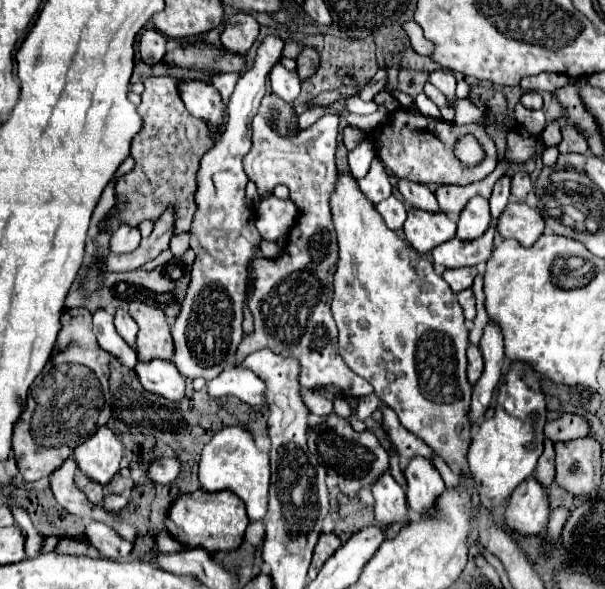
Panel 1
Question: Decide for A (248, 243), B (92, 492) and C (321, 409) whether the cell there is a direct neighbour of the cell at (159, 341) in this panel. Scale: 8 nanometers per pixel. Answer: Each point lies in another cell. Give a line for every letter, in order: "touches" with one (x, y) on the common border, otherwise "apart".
A: touches (172, 341)
B: apart
C: apart

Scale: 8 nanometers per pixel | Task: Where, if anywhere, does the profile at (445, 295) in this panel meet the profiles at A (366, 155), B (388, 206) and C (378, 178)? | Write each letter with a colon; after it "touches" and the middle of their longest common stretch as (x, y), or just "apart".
A: touches (352, 175)
B: touches (382, 219)
C: touches (364, 195)

